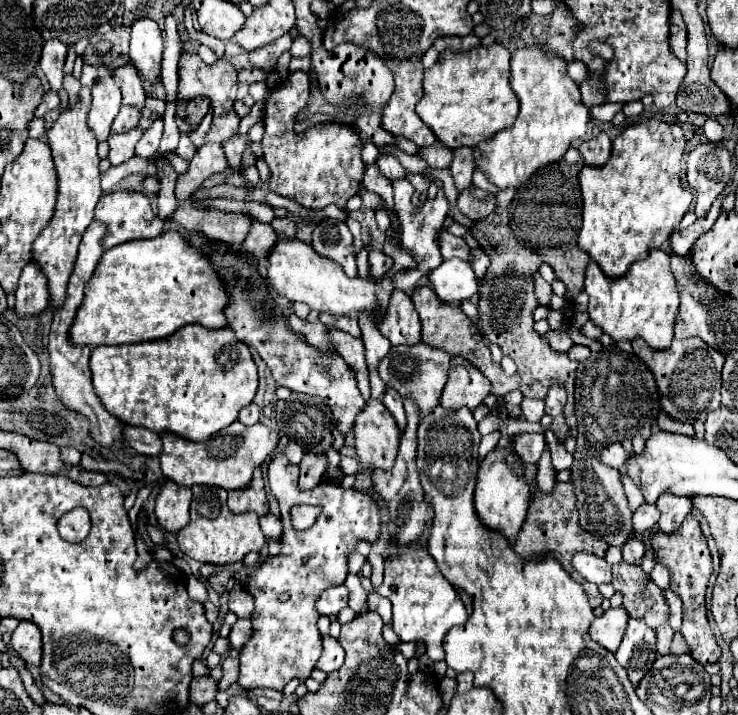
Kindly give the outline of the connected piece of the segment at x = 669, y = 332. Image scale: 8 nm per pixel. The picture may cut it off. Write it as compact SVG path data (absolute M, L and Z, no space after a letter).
M668 249L650 251L648 259L632 263L624 279L608 279L596 263L588 265L584 281L584 291L590 295L588 315L590 321L602 329L602 333L612 337L614 343L634 341L640 337L656 351L670 347L680 307L676 277L670 269L670 255L672 253Z

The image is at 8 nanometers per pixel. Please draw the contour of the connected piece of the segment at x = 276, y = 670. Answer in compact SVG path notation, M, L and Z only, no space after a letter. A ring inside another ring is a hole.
M274 455L268 467L268 479L272 495L280 503L284 533L282 553L268 557L246 581L244 589L254 597L256 609L250 617L252 635L240 649L240 679L238 685L246 689L268 687L282 691L288 681L306 681L318 663L322 653L322 635L316 627L320 613L316 611L316 599L324 589L342 585L348 573L346 553L356 549L356 541L364 539L374 543L380 531L380 513L370 495L356 489L342 489L332 481L322 481L312 491L298 489L298 465L290 465L284 455ZM294 505L316 505L320 513L316 523L306 531L292 527L290 509ZM280 595L288 595L288 601L280 601Z

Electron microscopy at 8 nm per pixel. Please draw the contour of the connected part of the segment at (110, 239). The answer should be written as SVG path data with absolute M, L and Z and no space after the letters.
M126 189L104 195L96 207L94 219L106 225L106 235L102 237L102 249L112 249L120 243L134 239L152 239L164 231L164 221L156 219L156 213L150 207L150 199L142 193L130 193Z

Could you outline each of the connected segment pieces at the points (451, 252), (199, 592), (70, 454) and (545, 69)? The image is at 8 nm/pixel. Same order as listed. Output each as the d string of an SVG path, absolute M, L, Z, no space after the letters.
M444 231L444 235L440 235L440 251L444 255L444 259L452 259L458 257L462 261L472 263L472 255L470 255L470 247L466 245L464 239L450 235L448 231Z
M192 574L187 577L186 588L190 599L208 599L208 593L206 593L206 587L200 583L200 581Z
M64 447L64 449L60 449L60 459L68 465L78 465L80 463L80 451L72 449L72 447Z
M540 47L516 51L512 55L510 87L520 101L516 123L472 149L476 167L498 189L518 189L532 173L560 161L574 141L582 141L586 137L590 123L580 91L566 73L566 63L554 53L544 53Z

